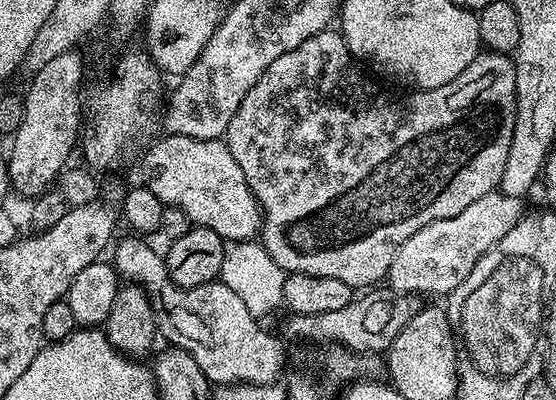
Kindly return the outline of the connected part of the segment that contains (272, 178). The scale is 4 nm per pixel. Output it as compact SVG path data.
M333 28L320 30L315 36L303 40L299 48L279 56L279 60L275 60L275 64L268 66L263 76L259 76L251 92L243 96L243 104L235 108L235 116L231 116L231 124L227 124L223 141L231 156L235 156L239 168L243 168L243 176L247 176L247 184L261 206L259 241L271 260L275 260L275 264L279 264L279 268L289 274L331 276L331 280L343 280L343 284L354 288L369 288L388 275L395 252L399 252L401 245L411 240L419 228L463 212L467 204L475 204L475 200L494 193L500 187L517 119L517 93L513 60L507 54L482 52L475 60L471 60L471 64L467 64L467 68L463 68L463 72L459 72L459 76L455 76L455 80L451 80L451 84L443 84L443 88L413 90L409 99L384 94L360 68L340 32Z

